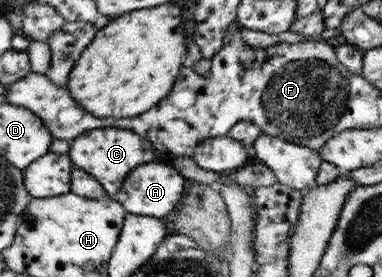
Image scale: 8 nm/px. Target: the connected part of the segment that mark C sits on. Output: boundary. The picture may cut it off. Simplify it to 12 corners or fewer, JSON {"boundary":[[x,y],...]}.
{"boundary":[[109,126],[71,141],[73,166],[109,195],[139,164],[155,161],[149,139]]}

